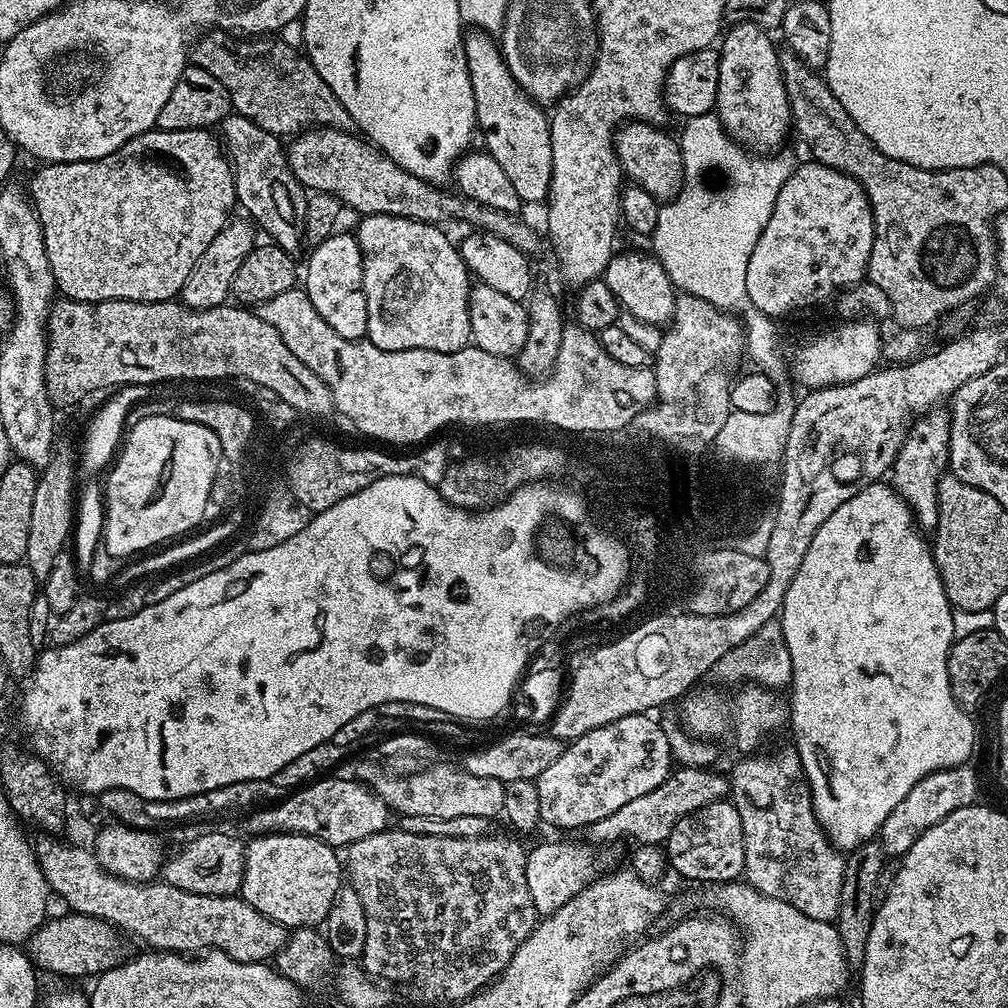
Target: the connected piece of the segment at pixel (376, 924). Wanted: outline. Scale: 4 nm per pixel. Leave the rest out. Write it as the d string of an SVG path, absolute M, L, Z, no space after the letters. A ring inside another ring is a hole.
M385 830L378 834L369 834L366 838L358 838L358 842L349 844L346 849L346 880L362 902L366 912L366 944L362 955L362 967L369 976L385 985L401 984L410 995L424 1004L436 1004L439 1000L459 1002L476 995L482 988L488 987L499 977L510 958L518 950L518 946L528 937L538 923L538 913L534 906L534 898L530 898L530 886L526 886L525 845L515 840L517 837L495 836L489 834L478 838L438 838L426 834L406 834L399 830Z

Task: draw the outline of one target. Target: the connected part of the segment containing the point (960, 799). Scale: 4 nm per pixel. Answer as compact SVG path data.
M971 763L959 764L922 778L922 782L918 782L918 786L914 786L914 790L910 790L910 794L906 794L906 798L902 798L902 802L898 802L894 810L890 810L890 818L882 822L878 833L878 843L883 848L885 857L905 856L910 846L914 846L914 842L918 842L918 838L922 838L922 834L930 830L930 826L954 814L954 810L977 803L976 772L972 767Z

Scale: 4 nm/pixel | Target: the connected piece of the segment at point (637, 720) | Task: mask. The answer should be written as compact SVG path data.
M641 714L618 718L618 722L610 722L606 726L598 726L598 730L590 730L582 734L582 738L571 741L558 759L551 764L535 780L538 786L538 799L542 805L541 821L545 825L553 824L556 828L577 828L583 830L589 824L602 818L610 818L614 810L622 810L626 802L634 802L634 798L642 798L642 794L650 794L673 771L672 747L668 741L665 725L651 720L651 715Z

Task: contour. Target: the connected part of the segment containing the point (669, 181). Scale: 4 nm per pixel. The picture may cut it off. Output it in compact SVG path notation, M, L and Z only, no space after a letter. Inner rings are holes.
M627 121L613 133L613 144L616 157L619 158L621 171L627 177L628 175L632 176L633 180L631 181L637 187L643 188L652 197L661 202L672 200L680 192L684 184L684 163L682 162L679 141L674 136L671 137L660 129L660 126L647 121Z

